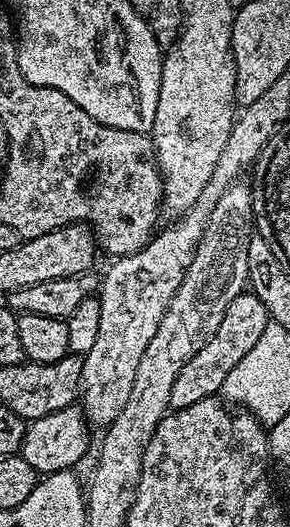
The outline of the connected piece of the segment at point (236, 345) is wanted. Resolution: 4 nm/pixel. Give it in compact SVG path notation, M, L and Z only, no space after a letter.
M253 293L237 295L232 305L228 305L224 321L220 321L216 333L208 337L204 349L200 349L200 353L196 353L184 369L180 369L180 377L176 377L176 382L172 384L171 408L179 411L188 405L196 405L196 401L215 398L221 392L224 381L228 381L228 373L232 373L236 364L252 350L252 345L260 341L264 329L271 322L268 309L264 309L264 301L260 301L260 297Z

